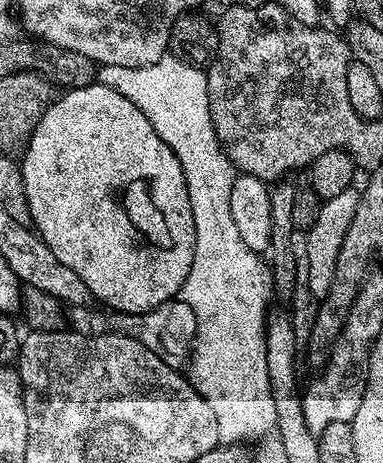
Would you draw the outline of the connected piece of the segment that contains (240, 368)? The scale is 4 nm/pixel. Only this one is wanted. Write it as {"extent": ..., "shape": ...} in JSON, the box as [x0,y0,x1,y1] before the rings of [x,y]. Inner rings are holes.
{"extent":[98,54,276,445],"shape":[[[168,54],[165,55],[158,66],[151,68],[103,66],[99,69],[98,80],[99,83],[106,85],[110,90],[118,90],[118,94],[122,94],[122,98],[130,98],[130,102],[134,102],[134,106],[138,106],[138,110],[142,110],[142,114],[146,114],[146,118],[150,122],[150,126],[154,126],[158,138],[162,138],[162,142],[166,142],[166,146],[170,146],[170,150],[174,150],[174,154],[180,159],[182,174],[186,178],[186,190],[190,194],[190,206],[194,214],[194,234],[196,235],[194,262],[190,262],[190,274],[186,274],[186,282],[182,289],[182,298],[188,303],[190,310],[194,310],[194,318],[196,319],[194,351],[190,356],[190,369],[192,368],[190,379],[192,385],[202,394],[202,398],[206,398],[206,402],[210,402],[210,410],[214,410],[214,419],[218,421],[218,438],[221,445],[244,444],[249,442],[248,440],[260,440],[268,431],[271,433],[276,426],[274,398],[270,390],[270,374],[266,374],[266,324],[270,311],[268,299],[274,296],[272,273],[269,265],[265,261],[264,264],[260,261],[263,260],[261,253],[250,250],[250,246],[246,246],[246,242],[242,242],[242,237],[238,235],[238,230],[234,226],[234,218],[230,214],[230,189],[233,188],[238,173],[228,161],[228,155],[224,152],[224,147],[220,145],[220,139],[212,125],[210,98],[208,97],[208,73],[203,67],[187,64],[185,60],[180,60],[178,57]]]}

